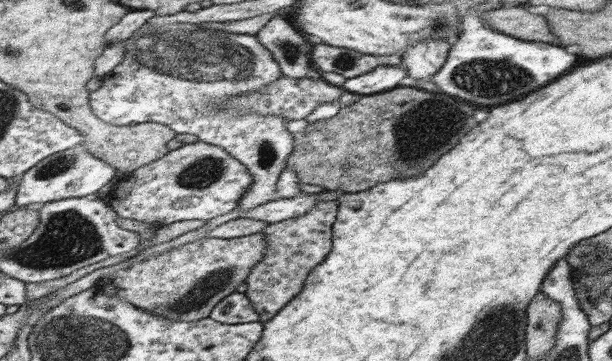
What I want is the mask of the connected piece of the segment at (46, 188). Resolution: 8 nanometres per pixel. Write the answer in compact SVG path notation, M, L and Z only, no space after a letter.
M82 144L48 157L23 175L17 206L40 206L56 200L68 200L100 193L116 176L118 176L118 168L114 168L114 164L108 164L106 160L102 160L100 156L92 153Z

